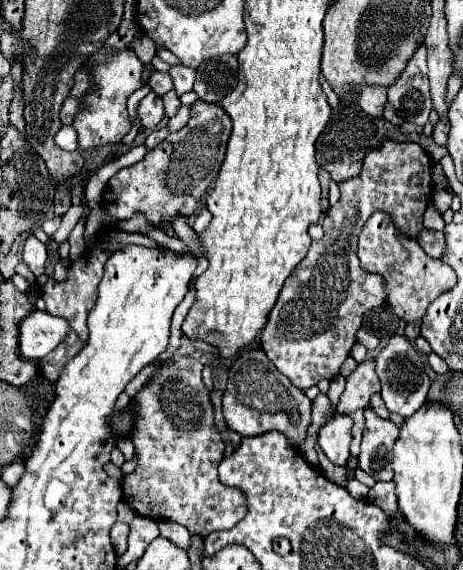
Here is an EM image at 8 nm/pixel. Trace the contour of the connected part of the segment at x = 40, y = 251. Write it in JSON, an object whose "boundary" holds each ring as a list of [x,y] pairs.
{"boundary":[[[29,235],[23,247],[23,261],[27,263],[27,267],[35,273],[35,277],[43,275],[45,271],[45,261],[47,261],[47,247],[35,237]]]}

